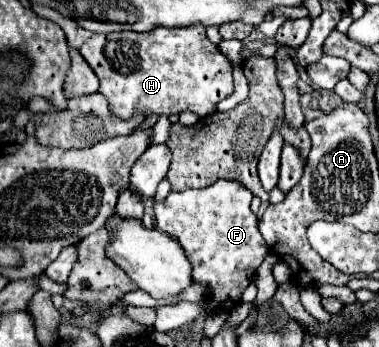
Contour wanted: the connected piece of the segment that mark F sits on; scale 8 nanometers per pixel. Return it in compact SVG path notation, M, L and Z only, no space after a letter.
M217 180L201 190L169 192L161 204L155 204L155 224L183 246L193 264L193 280L209 286L215 308L229 310L239 304L243 290L255 280L255 272L269 252L257 228L259 220L251 212L251 200L251 190L237 180Z

